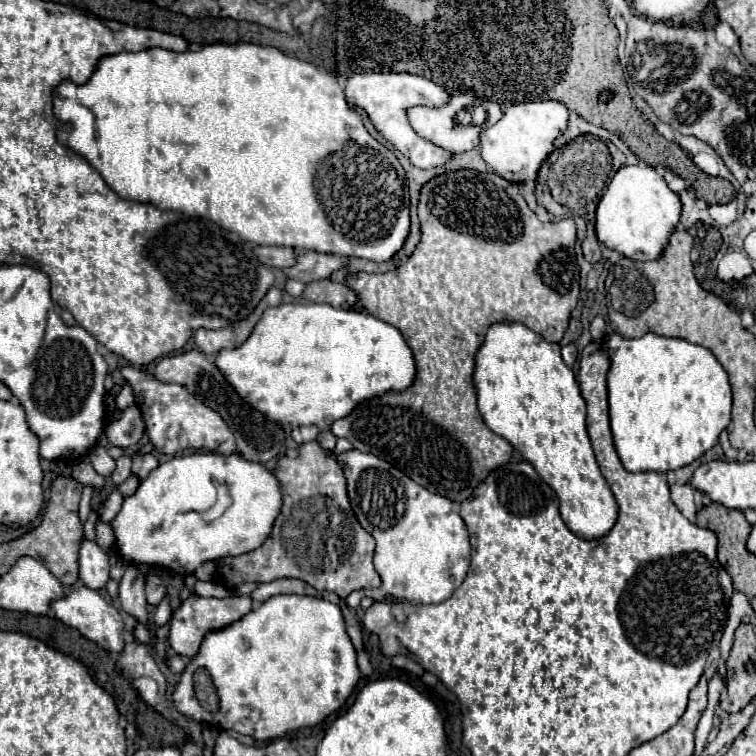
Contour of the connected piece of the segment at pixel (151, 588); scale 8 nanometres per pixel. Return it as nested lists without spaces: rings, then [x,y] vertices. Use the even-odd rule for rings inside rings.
[[[153,573],[147,575],[145,595],[147,595],[147,603],[149,605],[159,605],[159,601],[165,597],[165,585],[163,585],[159,575],[153,575]]]

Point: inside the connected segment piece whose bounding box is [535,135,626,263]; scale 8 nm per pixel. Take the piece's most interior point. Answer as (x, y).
(582, 168)

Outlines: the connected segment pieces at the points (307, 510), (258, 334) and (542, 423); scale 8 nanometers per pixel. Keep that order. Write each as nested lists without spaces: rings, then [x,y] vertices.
[[[317,441],[303,443],[299,447],[299,455],[295,459],[283,457],[275,471],[277,471],[277,479],[281,479],[279,485],[283,493],[283,505],[281,505],[281,513],[273,523],[271,535],[255,551],[217,561],[217,581],[225,585],[229,591],[233,591],[241,583],[253,583],[253,581],[269,583],[281,577],[297,577],[319,591],[323,589],[333,591],[341,599],[345,599],[351,591],[357,589],[377,589],[381,585],[381,577],[371,561],[375,551],[375,539],[369,531],[361,527],[355,513],[351,511],[351,503],[347,497],[347,481],[333,451],[323,449]]]
[[[283,303],[265,309],[249,339],[237,349],[219,351],[215,365],[237,395],[267,419],[279,425],[317,425],[319,429],[329,429],[335,419],[349,415],[359,401],[391,389],[403,391],[415,379],[413,353],[393,325],[363,311],[335,309],[323,303]]]
[[[493,323],[475,355],[473,385],[477,389],[477,405],[487,427],[507,439],[535,467],[543,481],[555,489],[561,503],[559,511],[567,527],[571,527],[575,535],[583,535],[583,539],[607,535],[617,519],[617,503],[595,461],[585,427],[585,401],[573,371],[561,359],[561,345],[545,341],[539,333],[531,331],[523,323]]]

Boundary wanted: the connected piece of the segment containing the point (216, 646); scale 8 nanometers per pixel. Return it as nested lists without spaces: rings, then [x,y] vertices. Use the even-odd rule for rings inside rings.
[[[283,593],[263,601],[239,621],[223,629],[209,631],[203,637],[199,653],[183,669],[175,685],[173,705],[181,715],[193,721],[209,723],[221,729],[233,729],[237,733],[251,735],[253,739],[265,741],[265,739],[281,737],[299,727],[313,727],[319,721],[323,721],[329,713],[345,705],[359,677],[361,673],[357,669],[357,653],[345,631],[341,609],[325,599]],[[199,667],[205,667],[209,671],[213,685],[219,693],[221,707],[217,713],[207,713],[205,709],[199,709],[199,701],[193,691],[193,673]]]

